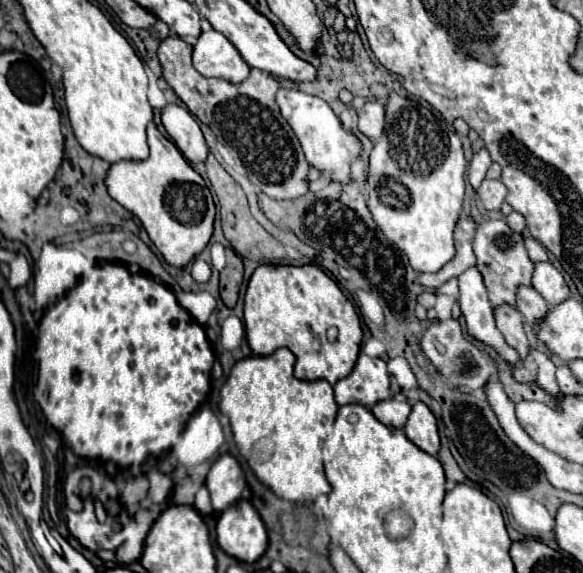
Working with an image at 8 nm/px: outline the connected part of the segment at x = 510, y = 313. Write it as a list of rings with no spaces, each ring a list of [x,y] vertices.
[[[495,307],[495,321],[507,345],[511,345],[521,359],[527,359],[529,341],[523,329],[523,315],[519,315],[519,311],[513,307]]]

